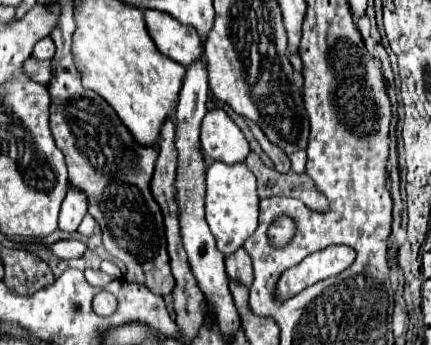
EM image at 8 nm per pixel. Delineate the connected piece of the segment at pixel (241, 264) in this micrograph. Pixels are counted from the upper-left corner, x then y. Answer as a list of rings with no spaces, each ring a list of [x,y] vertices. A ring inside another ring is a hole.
[[[239,248],[233,256],[229,256],[225,260],[225,268],[227,268],[227,276],[231,280],[235,280],[237,284],[243,284],[243,286],[251,286],[251,280],[253,280],[251,258],[243,248]]]

